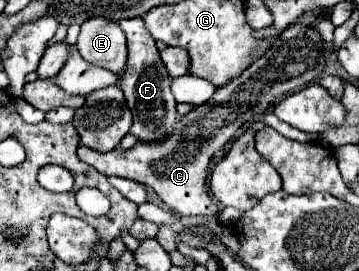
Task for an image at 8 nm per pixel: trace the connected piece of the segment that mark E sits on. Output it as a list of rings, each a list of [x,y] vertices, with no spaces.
[[[94,16],[80,26],[80,36],[76,42],[80,56],[100,68],[110,72],[124,72],[126,68],[126,36],[122,28],[108,18]]]

